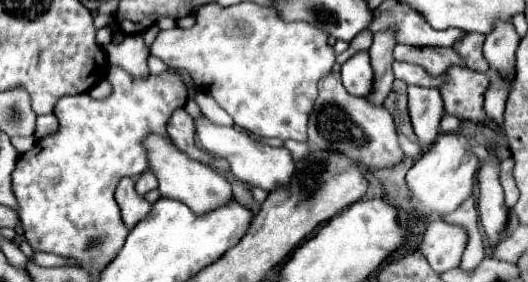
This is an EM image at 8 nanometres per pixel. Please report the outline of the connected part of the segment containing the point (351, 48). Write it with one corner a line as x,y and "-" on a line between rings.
366,28
366,30
362,30
360,34
356,34
356,38
348,44
348,48
346,48
342,54
336,56
336,62
338,62
338,64
344,64
352,54
356,54
356,52
360,52
360,50
368,50
370,44
372,44
372,32

